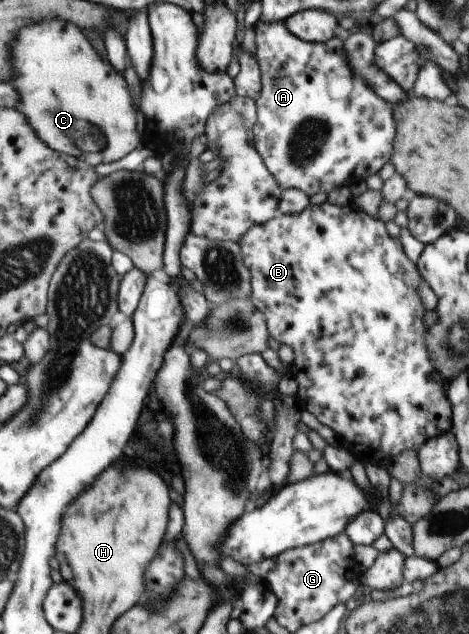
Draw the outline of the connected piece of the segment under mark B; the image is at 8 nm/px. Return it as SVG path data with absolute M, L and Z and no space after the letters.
M326 201L321 203L320 205L312 205L309 204L304 211L301 211L297 214L292 215L282 215L281 213L277 213L274 217L270 218L268 222L261 223L260 226L254 226L240 239L236 242L241 249L241 254L243 255L243 263L246 267L249 268L252 283L252 295L251 295L251 304L260 310L260 313L264 316L265 324L267 330L270 333L270 336L277 342L284 343L289 345L293 349L293 355L295 357L295 361L293 364L293 371L295 373L295 381L297 382L297 393L295 395L296 400L301 405L301 408L306 409L306 411L312 413L316 419L322 423L322 425L326 425L334 431L335 435L340 439L342 444L354 445L354 451L360 451L365 453L365 455L369 456L371 461L378 461L379 463L389 463L392 458L396 457L397 453L400 453L404 450L414 450L416 451L418 447L422 445L422 442L425 442L427 438L436 437L436 435L443 434L445 431L451 429L452 426L452 408L450 407L448 394L444 389L444 382L440 379L437 370L433 367L433 364L430 363L429 352L425 348L425 331L422 324L422 315L425 312L424 307L420 303L418 298L418 294L416 291L416 287L420 281L422 281L419 273L417 272L417 267L415 264L411 263L404 251L402 250L402 246L400 242L397 240L392 240L386 230L384 229L384 223L380 220L370 217L366 215L362 210L356 209L351 204L344 206L335 206L330 202Z

